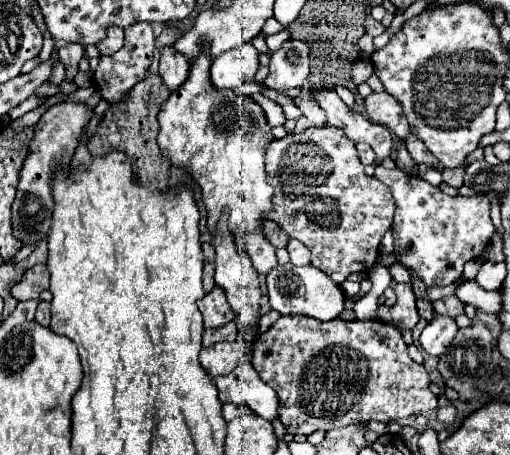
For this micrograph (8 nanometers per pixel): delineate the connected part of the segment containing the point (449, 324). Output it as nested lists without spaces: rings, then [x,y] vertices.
[[[436,315],[436,317],[426,325],[426,329],[422,331],[422,335],[420,335],[420,345],[422,345],[422,349],[424,349],[428,355],[440,357],[440,355],[448,349],[448,345],[452,343],[456,331],[458,331],[458,327],[456,327],[454,319]]]

